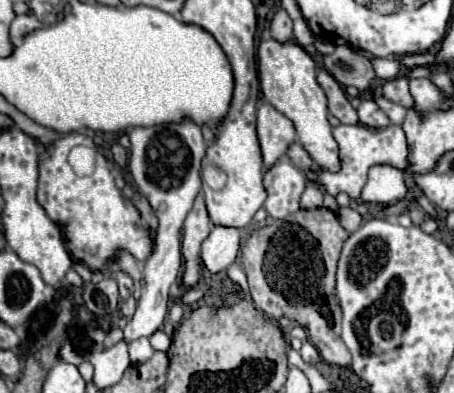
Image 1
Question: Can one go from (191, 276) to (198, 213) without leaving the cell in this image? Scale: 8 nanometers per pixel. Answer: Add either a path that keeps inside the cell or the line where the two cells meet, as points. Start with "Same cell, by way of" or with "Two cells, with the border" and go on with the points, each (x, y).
Same cell, by way of (190, 241)

